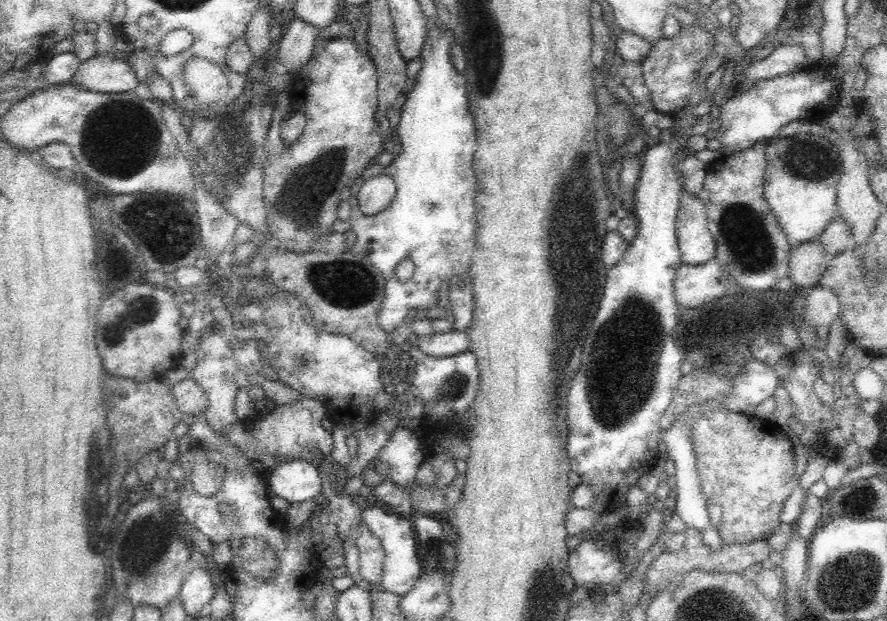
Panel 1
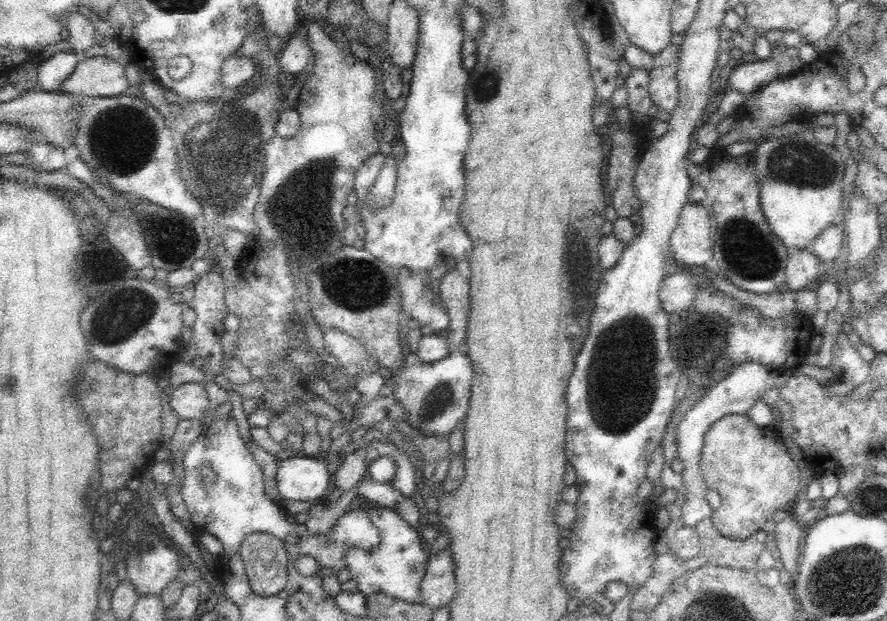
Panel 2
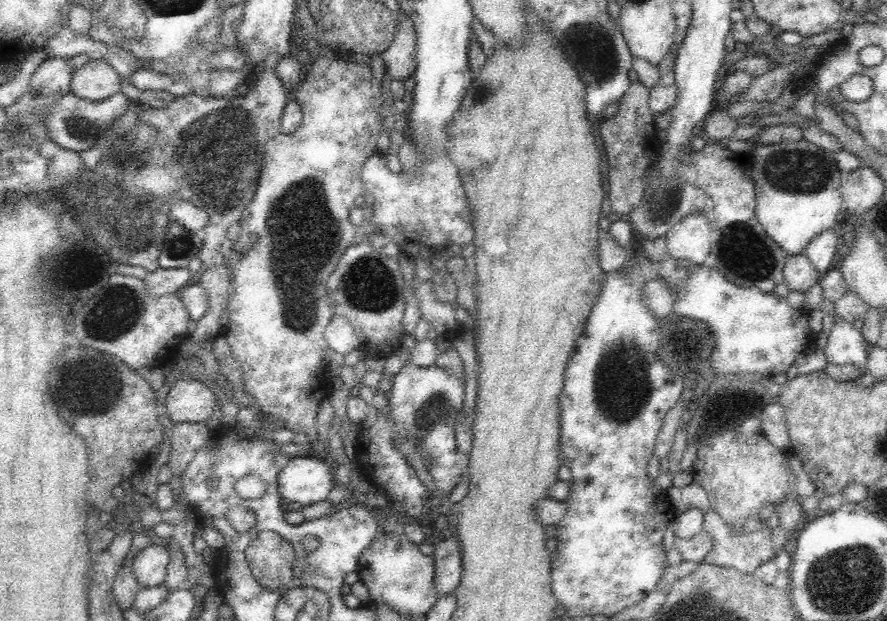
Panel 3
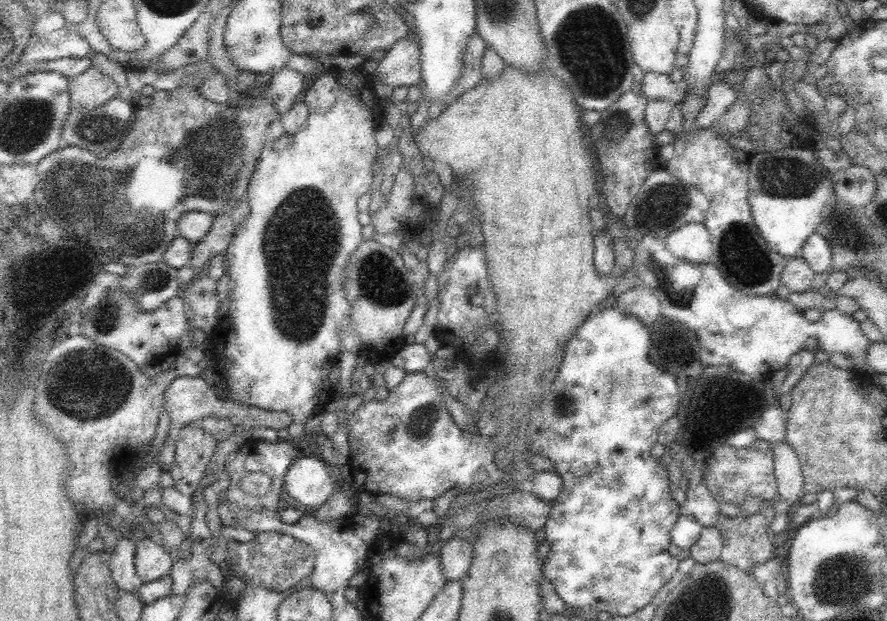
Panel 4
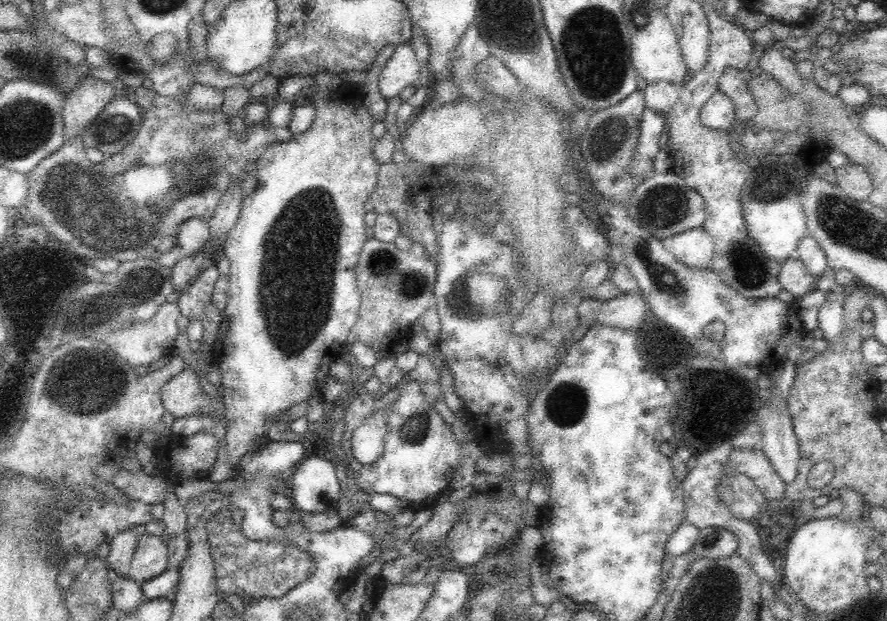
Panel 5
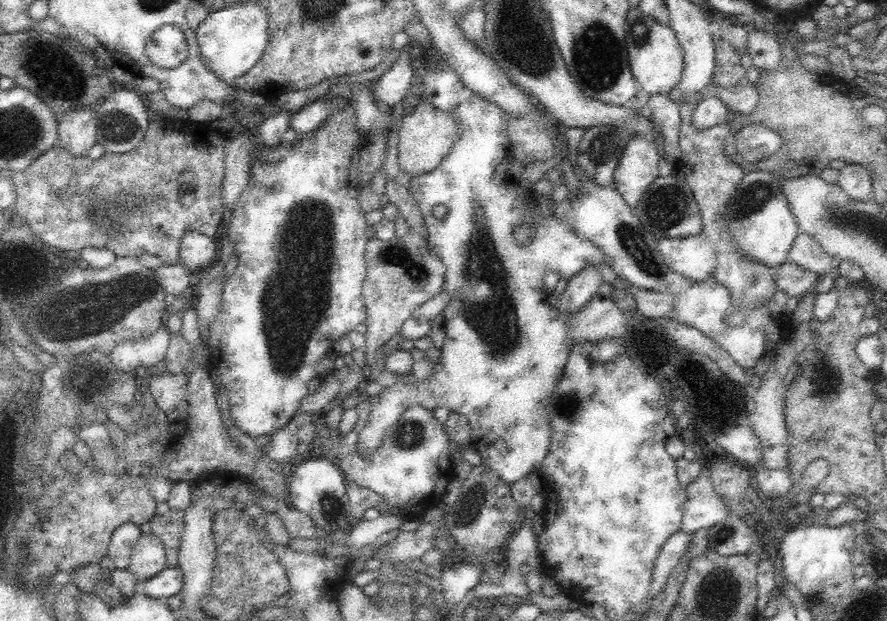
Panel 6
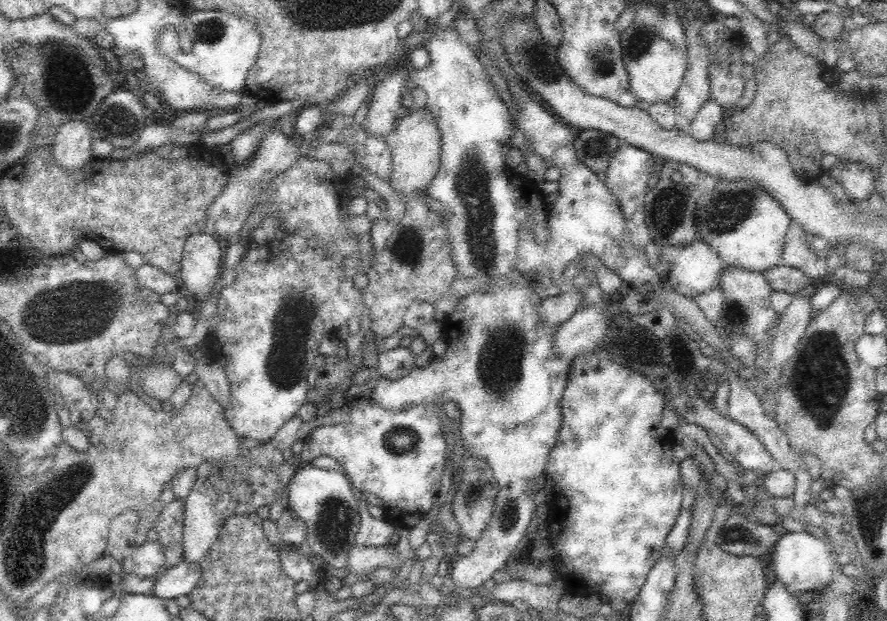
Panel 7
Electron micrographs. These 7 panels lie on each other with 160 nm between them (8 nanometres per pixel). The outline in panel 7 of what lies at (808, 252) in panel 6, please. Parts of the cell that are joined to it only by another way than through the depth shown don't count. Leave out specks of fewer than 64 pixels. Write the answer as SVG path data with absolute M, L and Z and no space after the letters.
M790 219L779 265L798 268L806 277L816 280L829 274L825 253L818 254L806 241L806 231Z

